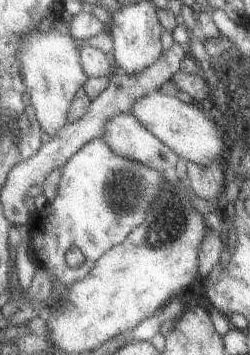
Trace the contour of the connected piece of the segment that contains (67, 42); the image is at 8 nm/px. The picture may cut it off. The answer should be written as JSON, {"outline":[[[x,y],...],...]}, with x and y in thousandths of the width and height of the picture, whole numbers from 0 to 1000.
{"outline":[[[220,82],[192,93],[164,93],[160,85],[112,90],[88,101],[80,130],[72,175],[88,183],[104,268],[140,299],[144,335],[168,352],[176,380],[216,383],[268,346],[276,293],[348,220],[320,186],[312,138],[276,96],[244,96]]]}

